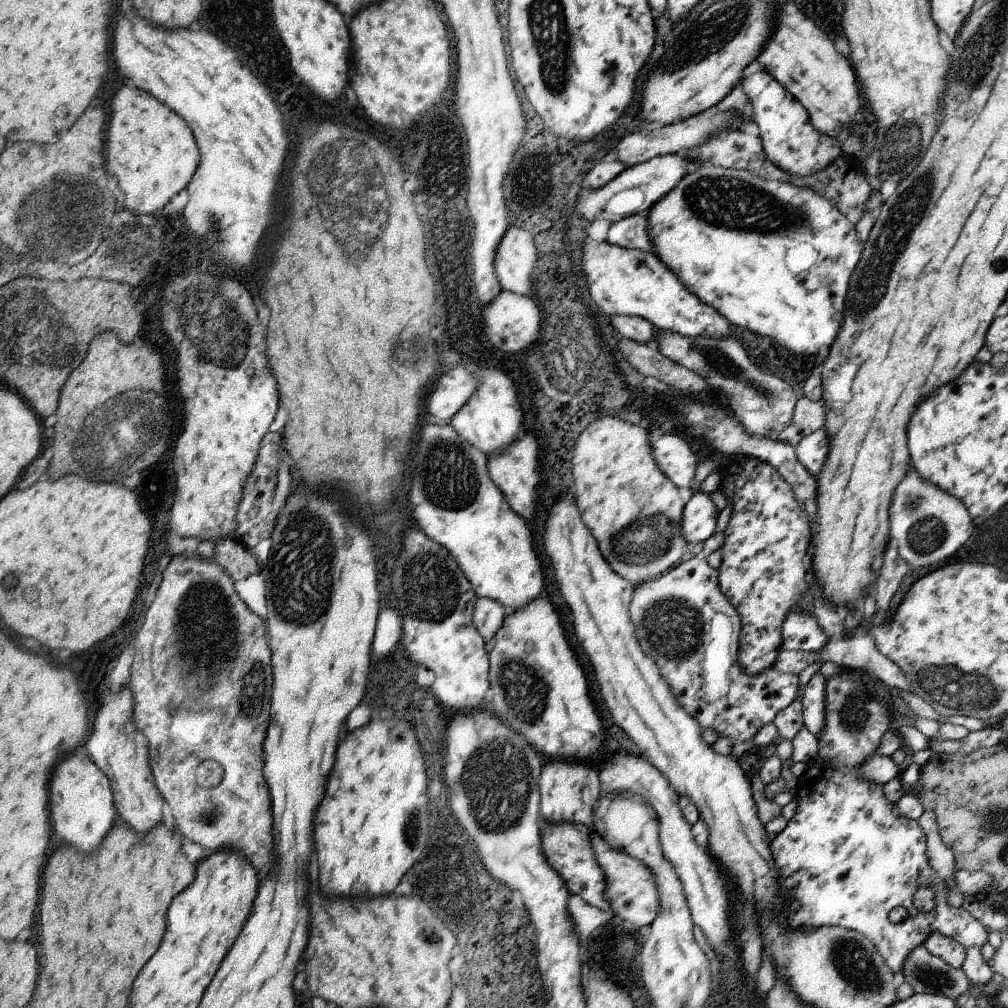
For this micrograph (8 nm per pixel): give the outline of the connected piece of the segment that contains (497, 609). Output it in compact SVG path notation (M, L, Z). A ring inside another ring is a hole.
M477 598L477 610L473 612L473 626L477 628L477 634L481 634L485 644L495 636L503 620L505 620L505 610L499 602L489 598Z

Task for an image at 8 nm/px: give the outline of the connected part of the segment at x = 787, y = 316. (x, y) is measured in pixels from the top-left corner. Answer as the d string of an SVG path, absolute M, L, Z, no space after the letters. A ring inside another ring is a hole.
M707 162L699 164L693 168L693 172L685 174L663 198L659 198L647 212L647 236L655 248L657 260L671 270L677 280L681 280L689 292L693 292L701 302L707 306L715 308L731 326L745 328L751 334L761 334L773 338L779 348L785 348L793 354L803 354L803 356L817 356L819 348L829 346L833 334L837 336L835 330L841 330L841 322L845 316L845 296L849 296L849 274L853 274L853 260L859 258L861 244L855 236L855 224L851 224L835 206L831 200L825 196L813 192L811 188L803 186L793 186L791 182L781 182L781 180L765 180L761 176L755 176L747 170L729 170L729 168L717 168L709 166Z

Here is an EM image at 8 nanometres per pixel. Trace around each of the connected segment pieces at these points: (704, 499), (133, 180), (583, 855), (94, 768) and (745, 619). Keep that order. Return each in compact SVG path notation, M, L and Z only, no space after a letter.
M695 492L689 498L689 506L685 508L685 516L681 516L681 534L689 544L699 544L709 540L715 534L717 526L717 508L711 502L709 494Z
M121 86L109 104L105 168L117 178L123 204L129 210L153 212L183 190L195 172L199 152L187 124L167 106L137 88Z
M547 824L541 830L541 852L545 854L545 860L549 866L561 876L565 882L569 894L579 896L585 904L609 912L609 902L605 900L605 874L601 872L601 866L597 864L597 854L593 852L593 842L589 838L587 826L577 824Z
M69 754L53 770L53 784L49 784L49 822L57 842L73 844L81 852L93 850L107 834L115 820L111 780L87 754Z
M733 456L729 464L721 466L719 492L725 496L727 506L731 506L731 518L727 522L727 528L723 530L727 536L719 548L721 564L717 568L717 584L725 600L735 608L741 622L737 662L747 676L753 676L773 666L773 660L781 646L781 634L783 634L781 624L785 624L785 616L789 616L789 612L793 610L799 612L815 610L813 598L805 584L807 564L803 564L803 556L807 552L807 542L809 542L809 524L803 504L797 502L797 496L793 496L793 488L785 484L781 474L773 466L757 458Z

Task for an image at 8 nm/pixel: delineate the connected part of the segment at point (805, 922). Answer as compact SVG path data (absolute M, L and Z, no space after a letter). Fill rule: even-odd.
M839 668L839 672L825 682L825 710L823 728L817 736L817 756L805 762L805 772L797 778L793 796L797 810L783 832L771 838L771 852L779 870L779 896L793 900L793 904L789 904L793 910L787 910L787 914L793 916L789 928L809 932L823 926L841 926L845 930L863 934L873 944L881 960L885 960L885 966L893 974L903 976L903 962L907 960L909 952L923 946L931 934L953 938L967 950L971 946L981 948L981 944L989 938L989 932L961 906L951 908L947 904L947 884L937 878L927 862L925 834L917 820L905 818L899 814L895 802L885 800L883 784L871 784L859 778L857 768L865 762L865 758L875 756L875 748L889 726L887 710L869 696L871 692L863 692L863 682L851 668ZM921 884L933 886L935 892L935 906L929 912L919 912L913 906L913 894ZM893 908L905 908L907 918L899 924L889 922L889 912Z

